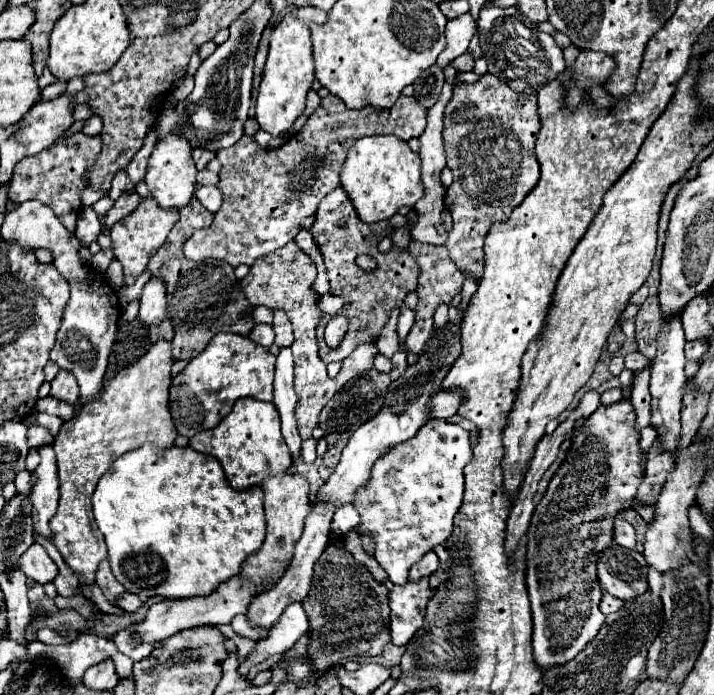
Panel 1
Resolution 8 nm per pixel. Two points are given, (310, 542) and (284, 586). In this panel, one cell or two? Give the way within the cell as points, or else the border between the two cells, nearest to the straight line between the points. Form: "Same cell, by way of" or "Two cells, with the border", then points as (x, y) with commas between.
Same cell, by way of (314, 547)

